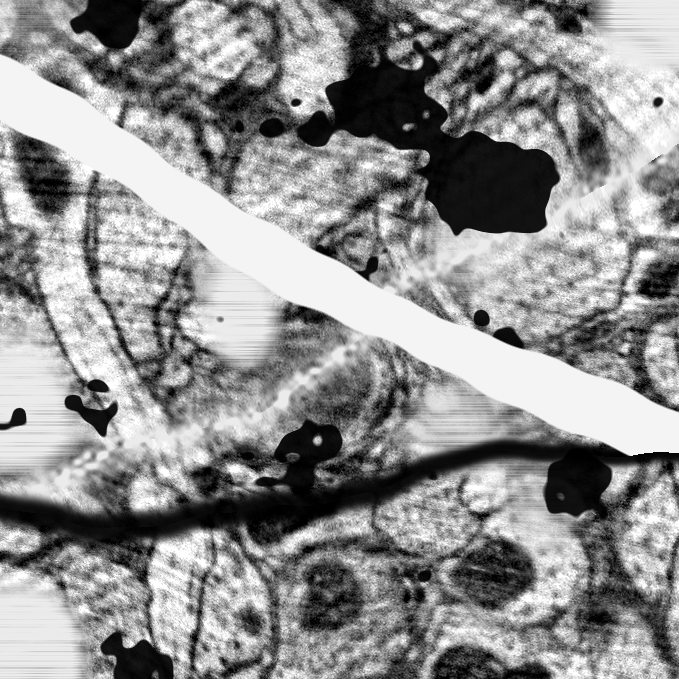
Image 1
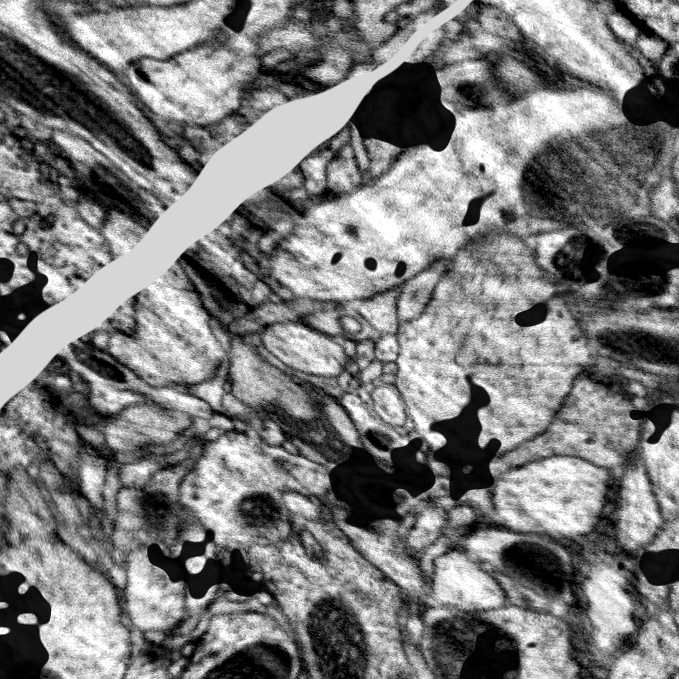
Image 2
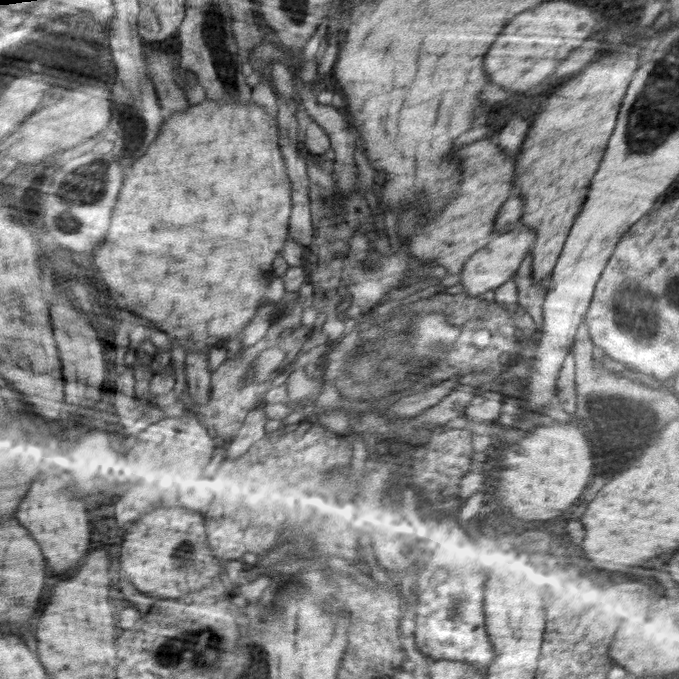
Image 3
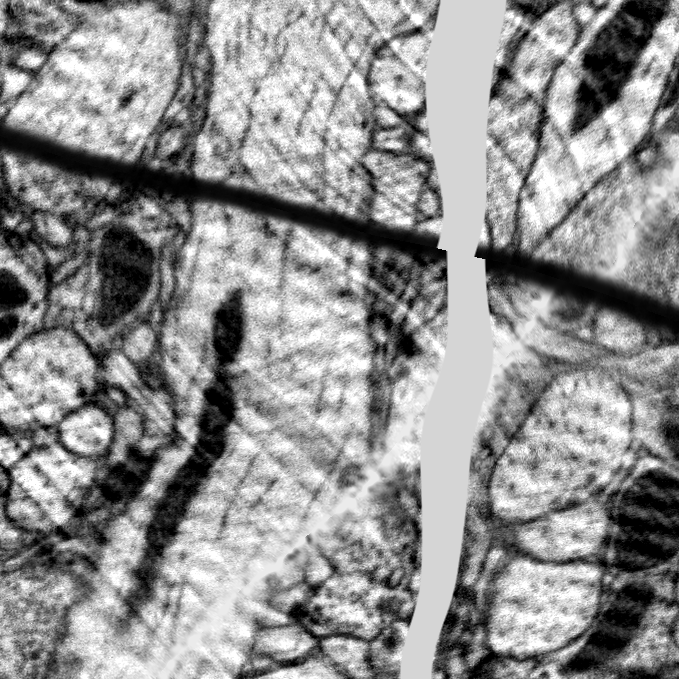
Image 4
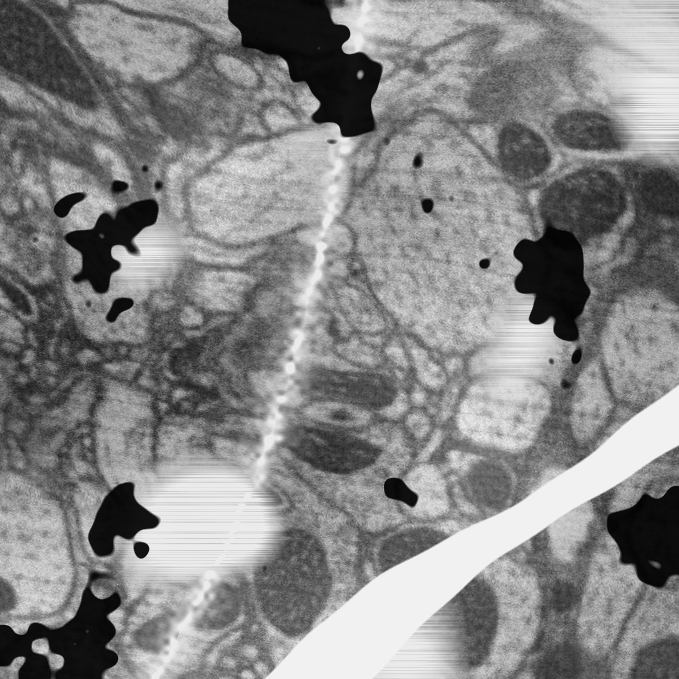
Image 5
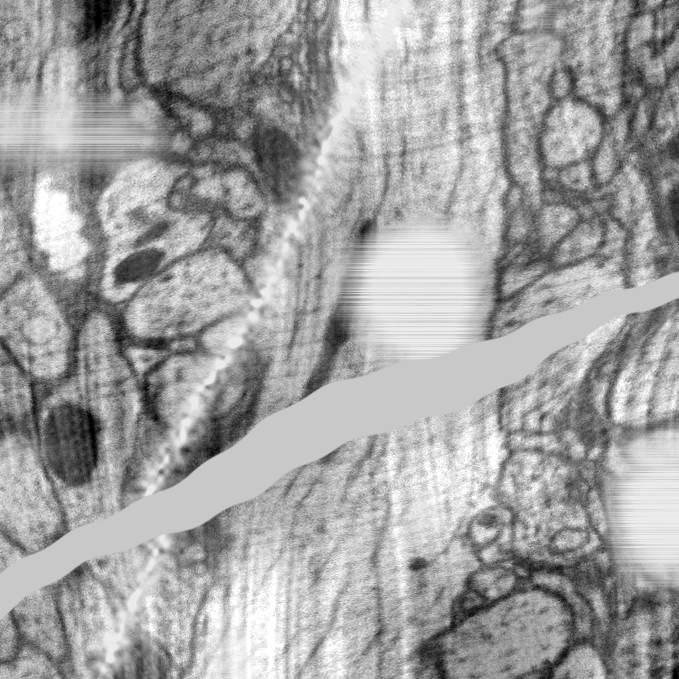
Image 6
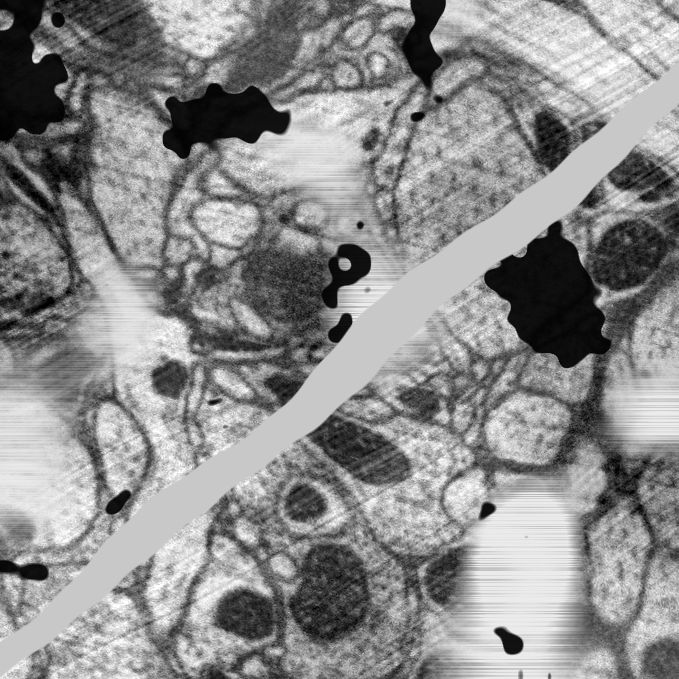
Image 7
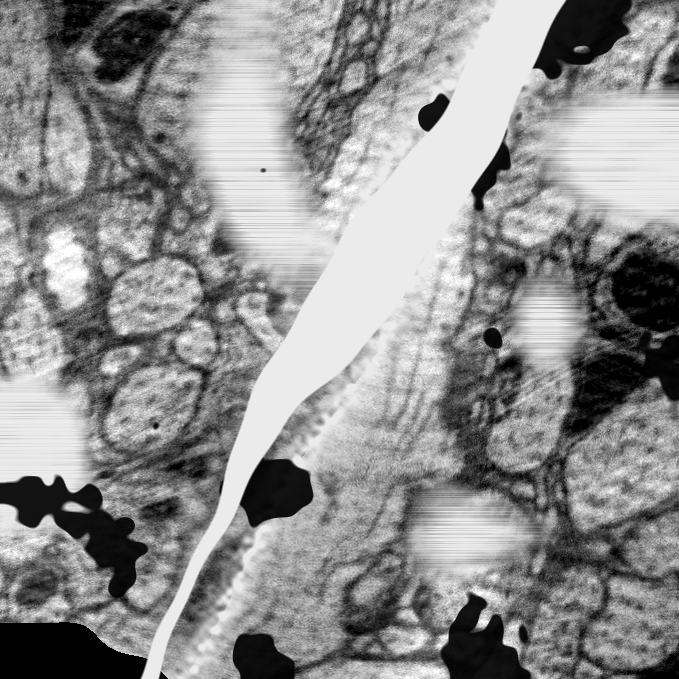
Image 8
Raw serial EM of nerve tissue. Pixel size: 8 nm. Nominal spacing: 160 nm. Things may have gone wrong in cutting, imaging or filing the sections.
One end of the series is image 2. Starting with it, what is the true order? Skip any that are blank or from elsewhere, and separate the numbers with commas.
2, 5, 7, 1, 3, 8, 4, 6

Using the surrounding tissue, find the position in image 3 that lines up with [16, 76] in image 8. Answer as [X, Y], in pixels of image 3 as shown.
[2, 245]

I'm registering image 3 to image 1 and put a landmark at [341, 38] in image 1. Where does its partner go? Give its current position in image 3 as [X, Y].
[378, 65]

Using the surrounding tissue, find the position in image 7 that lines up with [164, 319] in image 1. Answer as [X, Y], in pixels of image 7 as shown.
[154, 214]

